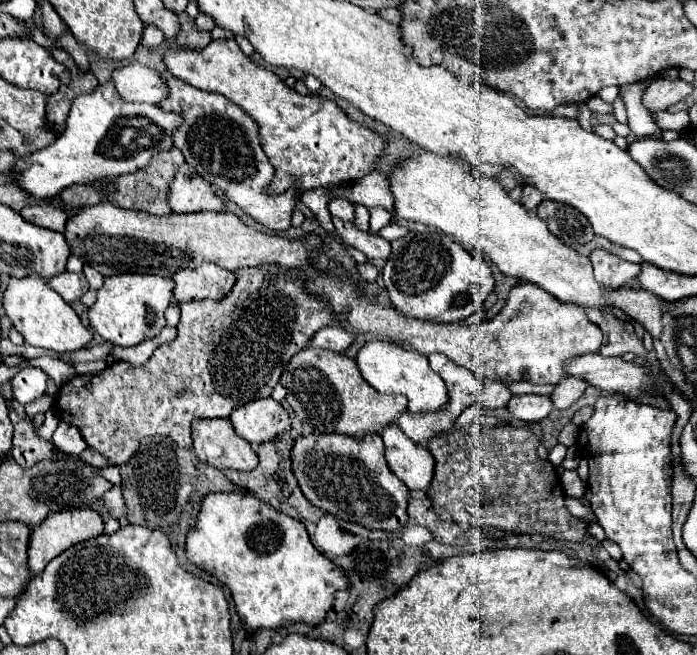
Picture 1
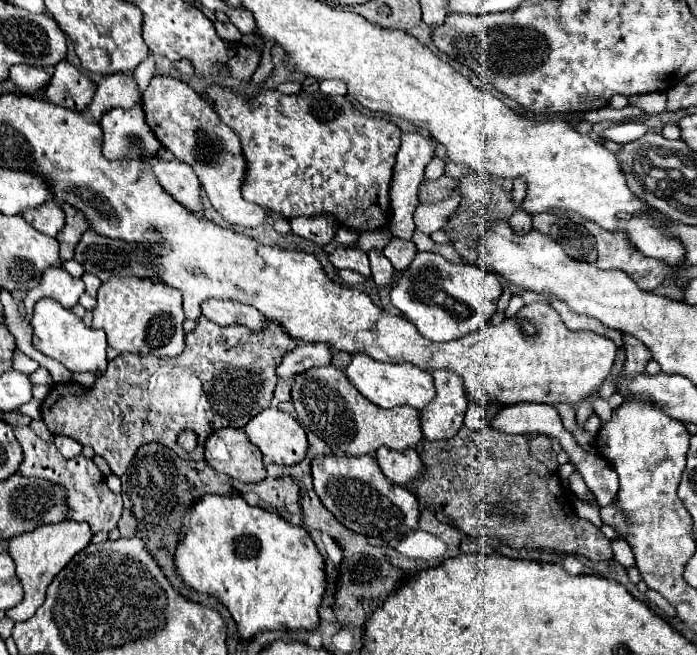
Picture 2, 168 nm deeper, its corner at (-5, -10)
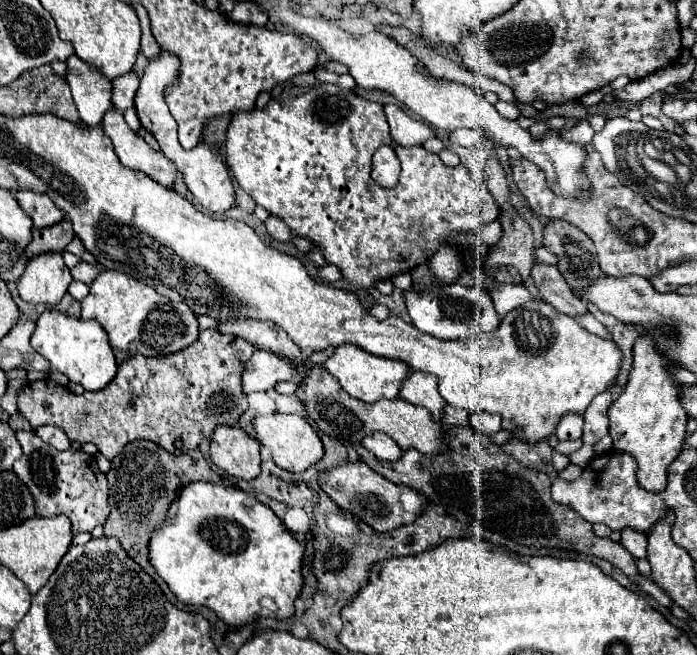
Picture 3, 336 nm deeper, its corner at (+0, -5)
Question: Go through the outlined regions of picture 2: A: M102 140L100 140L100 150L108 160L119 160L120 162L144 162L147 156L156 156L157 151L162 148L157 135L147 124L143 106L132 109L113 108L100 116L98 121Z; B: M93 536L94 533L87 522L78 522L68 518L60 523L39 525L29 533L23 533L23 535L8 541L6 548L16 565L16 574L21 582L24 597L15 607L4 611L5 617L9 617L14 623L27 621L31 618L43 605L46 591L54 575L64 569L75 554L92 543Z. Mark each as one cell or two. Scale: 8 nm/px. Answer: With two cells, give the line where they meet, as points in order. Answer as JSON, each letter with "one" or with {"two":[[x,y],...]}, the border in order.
{"A":"one","B":"one"}

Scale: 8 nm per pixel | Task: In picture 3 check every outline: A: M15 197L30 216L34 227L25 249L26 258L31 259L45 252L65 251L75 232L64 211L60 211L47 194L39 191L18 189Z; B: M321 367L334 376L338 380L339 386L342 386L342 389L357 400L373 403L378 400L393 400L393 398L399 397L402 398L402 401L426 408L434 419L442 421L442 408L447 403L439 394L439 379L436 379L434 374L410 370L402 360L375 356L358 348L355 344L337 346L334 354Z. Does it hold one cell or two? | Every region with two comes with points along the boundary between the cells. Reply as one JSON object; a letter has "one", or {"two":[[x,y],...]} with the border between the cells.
{"A":{"two":[[66,217],[53,225],[34,228]]},"B":{"two":[[410,370],[402,379],[401,385],[398,388],[399,396]]}}

